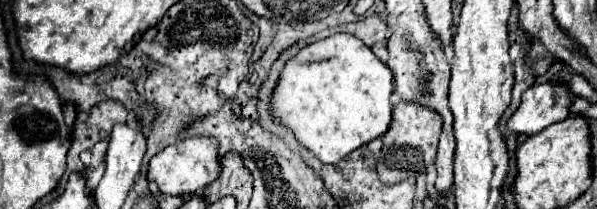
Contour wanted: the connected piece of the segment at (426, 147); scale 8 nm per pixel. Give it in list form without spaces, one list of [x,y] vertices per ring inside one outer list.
[[[400,100],[392,110],[392,128],[384,134],[382,152],[378,158],[378,176],[384,184],[396,184],[408,176],[418,176],[422,168],[434,162],[438,136],[442,132],[442,118],[436,110],[416,102]]]

